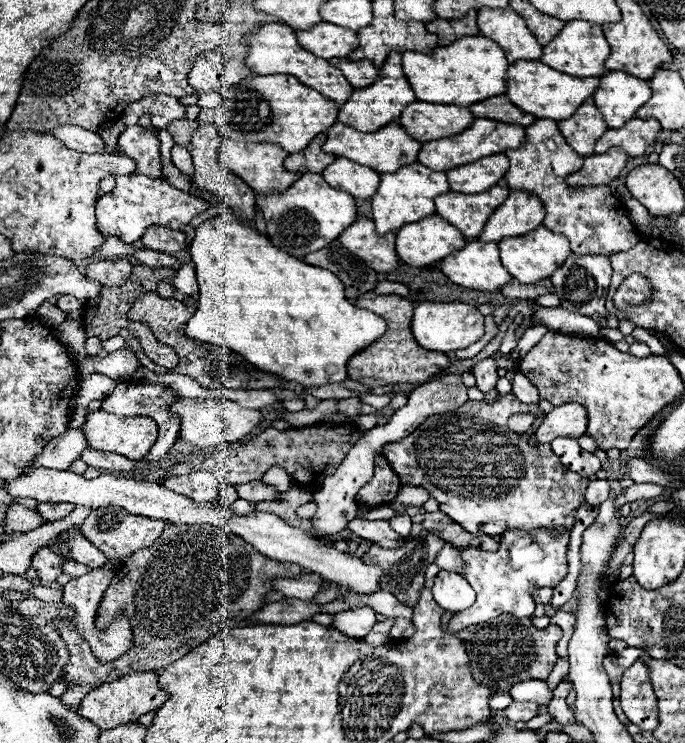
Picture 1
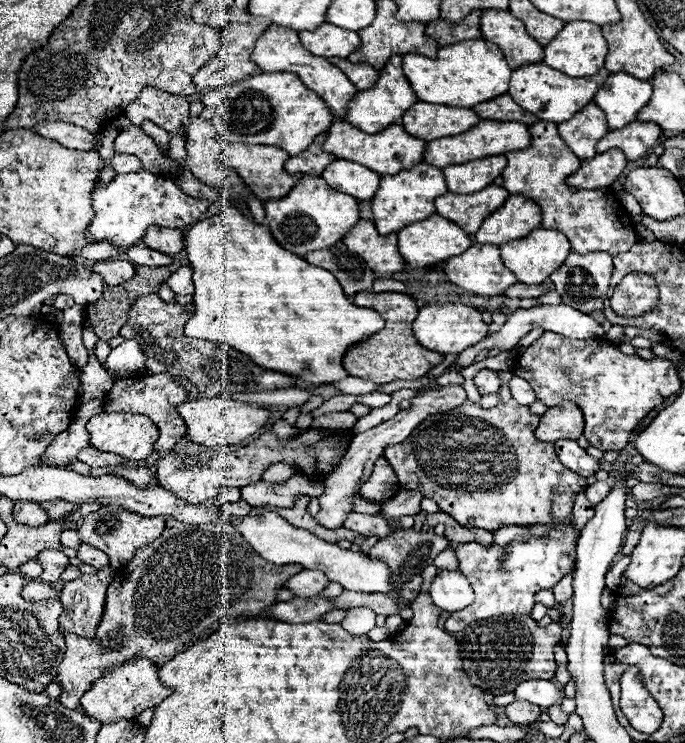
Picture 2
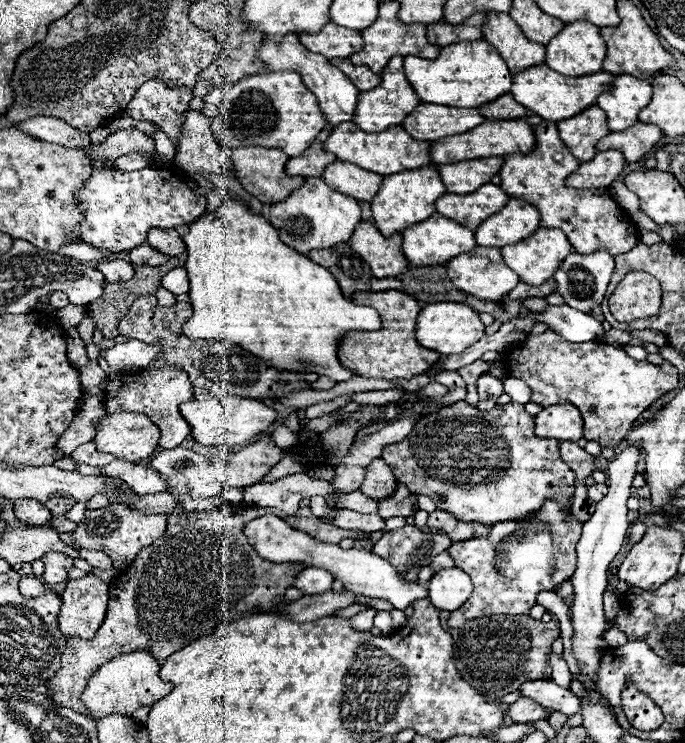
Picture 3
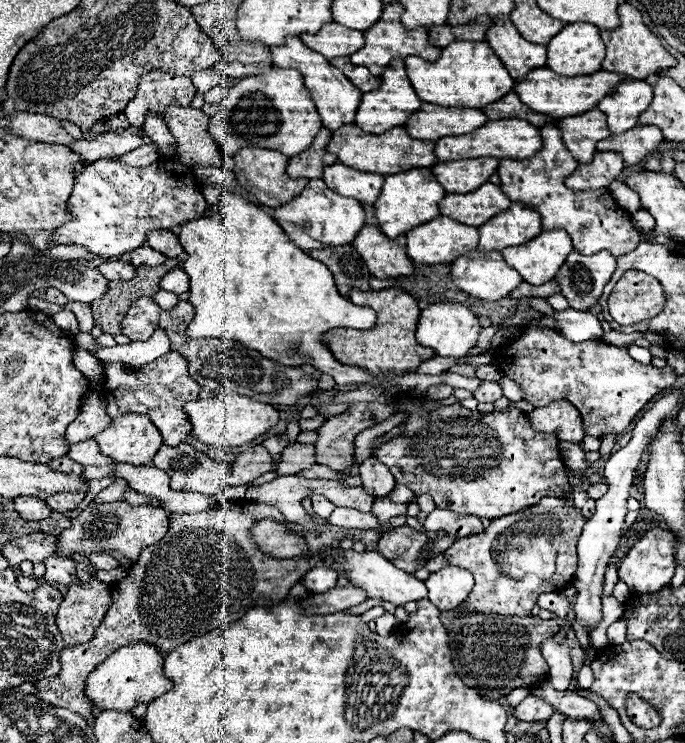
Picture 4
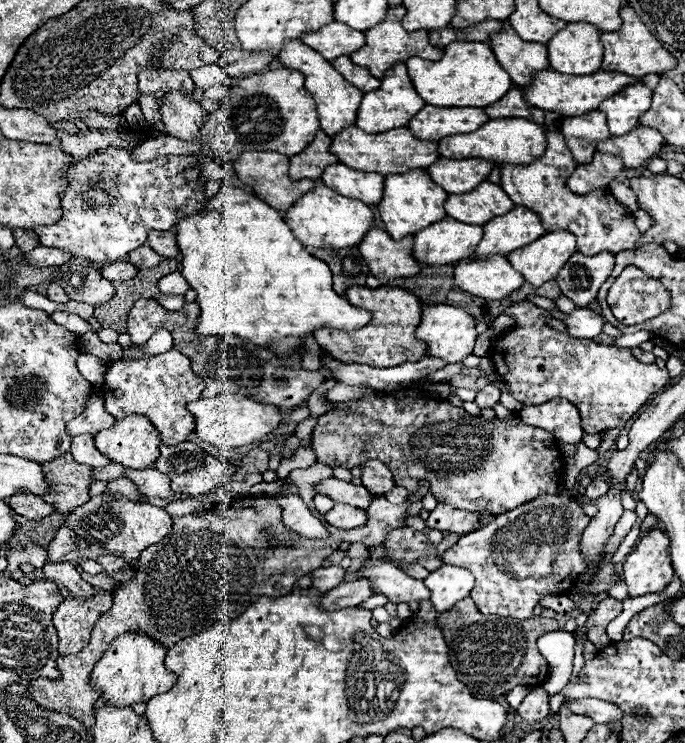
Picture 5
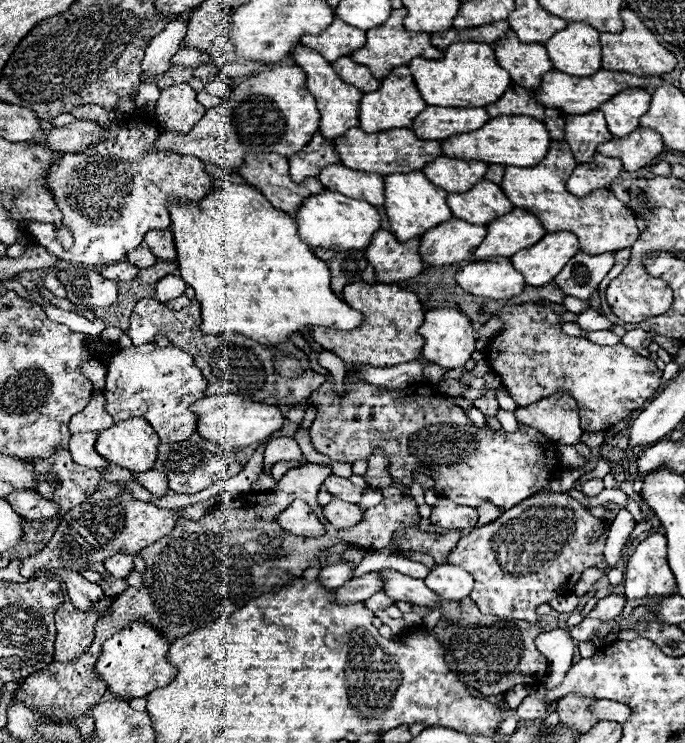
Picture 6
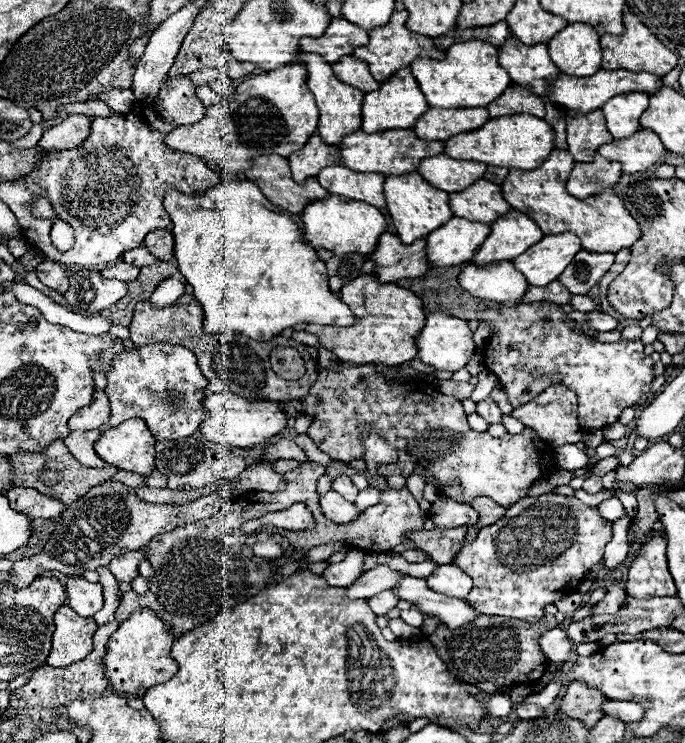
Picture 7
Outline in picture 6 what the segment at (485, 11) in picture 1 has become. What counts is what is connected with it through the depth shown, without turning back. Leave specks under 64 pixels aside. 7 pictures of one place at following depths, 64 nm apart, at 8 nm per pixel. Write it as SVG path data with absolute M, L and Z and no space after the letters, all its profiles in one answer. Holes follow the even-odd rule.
M512 30L494 44L498 64L510 72L510 78L528 90L540 86L540 76L552 70L544 44L522 44Z

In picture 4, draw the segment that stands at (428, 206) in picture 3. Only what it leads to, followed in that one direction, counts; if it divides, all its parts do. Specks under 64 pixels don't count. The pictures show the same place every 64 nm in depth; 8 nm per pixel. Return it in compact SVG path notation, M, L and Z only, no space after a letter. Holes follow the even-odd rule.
M414 168L414 170L386 176L382 192L380 192L378 200L374 202L374 214L378 218L380 230L388 238L406 234L408 230L416 228L428 220L434 220L440 214L438 200L442 200L446 196L446 192L444 192L444 188L440 188L438 180L434 180L434 178L436 176L432 174L432 168Z

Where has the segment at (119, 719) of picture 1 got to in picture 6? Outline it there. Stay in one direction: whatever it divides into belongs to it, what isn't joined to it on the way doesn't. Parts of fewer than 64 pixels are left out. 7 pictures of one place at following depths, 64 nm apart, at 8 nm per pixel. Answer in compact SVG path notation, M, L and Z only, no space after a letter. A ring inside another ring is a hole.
M132 622L128 628L120 630L116 636L104 642L94 672L98 680L102 680L116 698L144 698L156 688L168 686L176 678L176 668L166 660L168 646L170 644L150 624Z

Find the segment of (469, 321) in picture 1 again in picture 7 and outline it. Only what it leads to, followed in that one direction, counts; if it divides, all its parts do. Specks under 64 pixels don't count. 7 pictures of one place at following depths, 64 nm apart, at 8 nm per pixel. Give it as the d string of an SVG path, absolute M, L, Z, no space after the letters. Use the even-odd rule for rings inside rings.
M434 312L434 314L426 314L426 324L424 328L418 332L418 358L428 364L434 366L436 370L450 370L456 372L460 368L464 368L472 354L474 354L474 340L472 340L472 330L468 328L468 322L462 318L456 318L448 312Z

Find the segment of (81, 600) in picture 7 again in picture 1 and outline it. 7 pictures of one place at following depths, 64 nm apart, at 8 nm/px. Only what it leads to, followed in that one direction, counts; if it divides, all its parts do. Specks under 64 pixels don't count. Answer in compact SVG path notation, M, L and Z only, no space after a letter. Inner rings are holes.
M40 548L40 552L32 556L30 564L36 568L38 578L46 582L54 582L58 574L62 574L62 558L54 554L50 548Z

